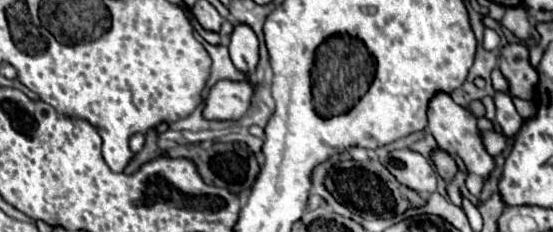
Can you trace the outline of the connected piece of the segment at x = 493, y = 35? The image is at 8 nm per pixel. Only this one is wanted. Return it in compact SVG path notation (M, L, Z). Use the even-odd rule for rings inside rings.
M485 28L482 46L486 50L493 50L500 45L499 35L490 28Z

